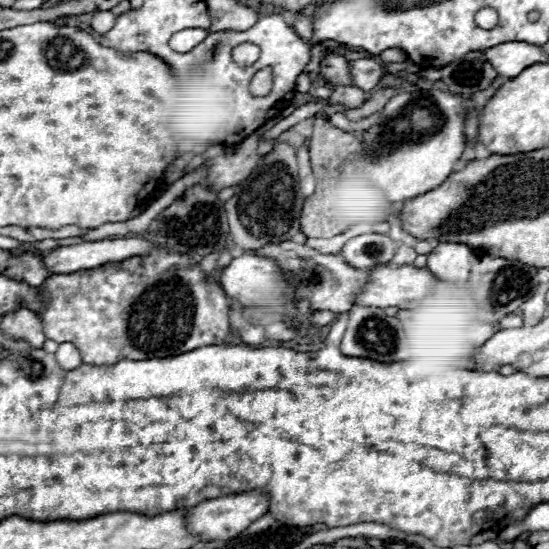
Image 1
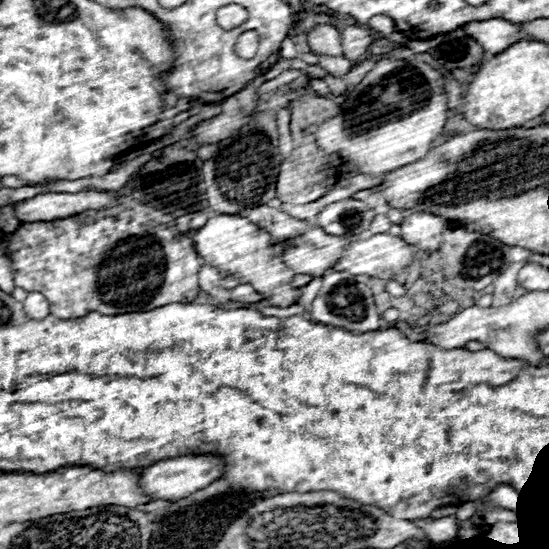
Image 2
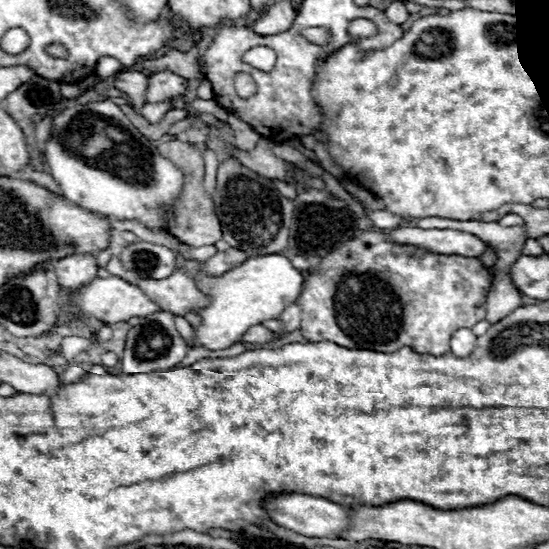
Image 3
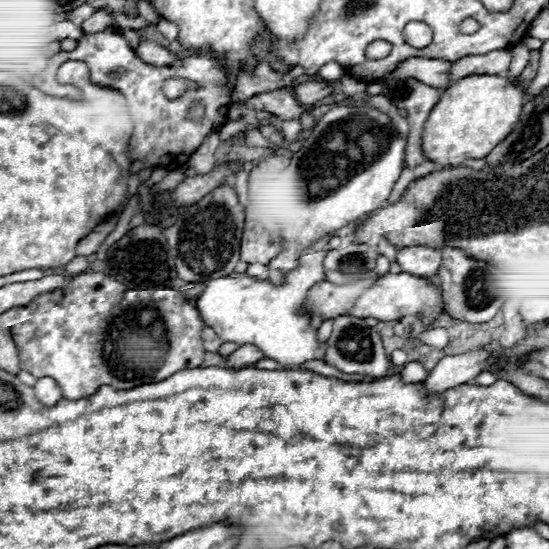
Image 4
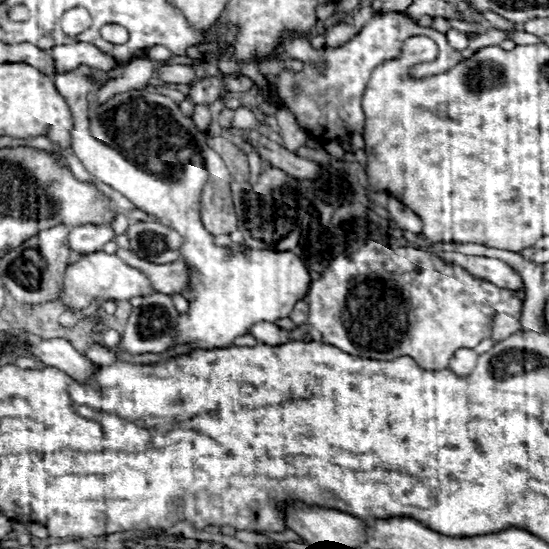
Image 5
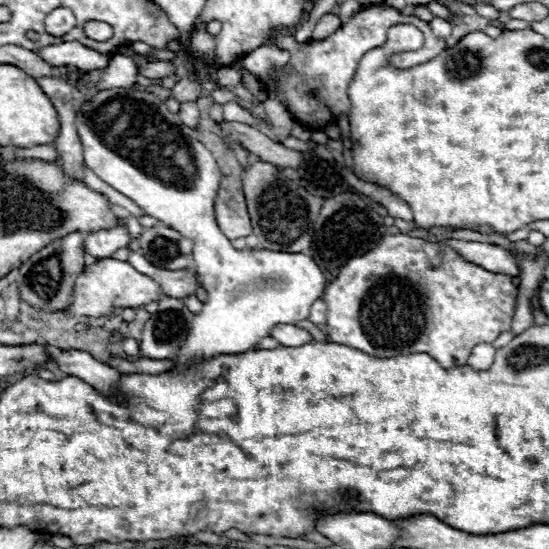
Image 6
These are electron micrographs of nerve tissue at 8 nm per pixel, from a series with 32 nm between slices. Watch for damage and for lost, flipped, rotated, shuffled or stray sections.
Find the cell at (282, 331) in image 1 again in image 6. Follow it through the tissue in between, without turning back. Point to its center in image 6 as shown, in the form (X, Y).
(289, 336)

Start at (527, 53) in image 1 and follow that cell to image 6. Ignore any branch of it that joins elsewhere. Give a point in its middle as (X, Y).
(72, 53)

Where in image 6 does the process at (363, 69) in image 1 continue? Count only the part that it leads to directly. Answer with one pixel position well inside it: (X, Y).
(161, 69)

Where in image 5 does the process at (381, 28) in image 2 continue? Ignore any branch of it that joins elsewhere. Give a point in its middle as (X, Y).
(160, 54)

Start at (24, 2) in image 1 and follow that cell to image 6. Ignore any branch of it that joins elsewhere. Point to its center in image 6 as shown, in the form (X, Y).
(535, 12)

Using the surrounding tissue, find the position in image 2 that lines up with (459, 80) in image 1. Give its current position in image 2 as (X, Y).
(443, 53)

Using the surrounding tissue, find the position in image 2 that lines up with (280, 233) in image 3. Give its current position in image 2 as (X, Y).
(216, 193)

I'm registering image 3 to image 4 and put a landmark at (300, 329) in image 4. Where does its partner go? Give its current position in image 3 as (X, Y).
(204, 318)

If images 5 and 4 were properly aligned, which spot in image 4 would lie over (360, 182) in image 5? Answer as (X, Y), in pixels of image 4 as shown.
(137, 204)

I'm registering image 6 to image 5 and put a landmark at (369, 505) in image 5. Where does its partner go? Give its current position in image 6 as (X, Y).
(392, 504)

